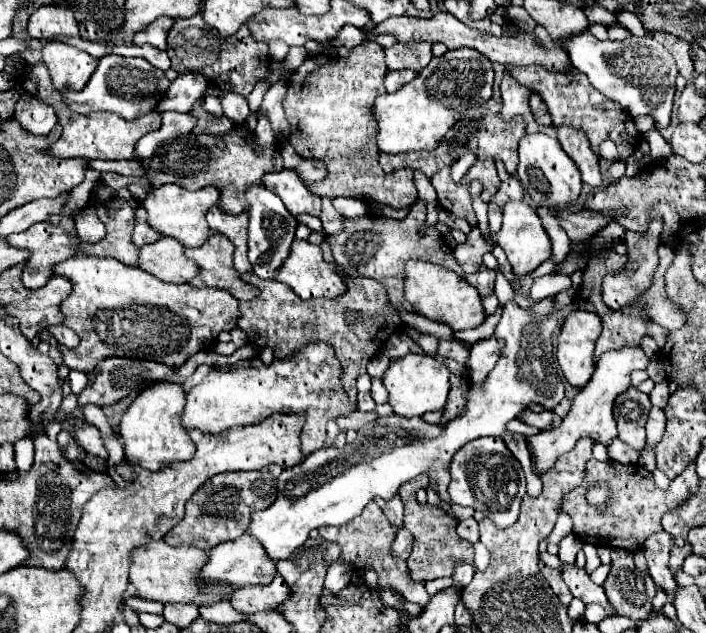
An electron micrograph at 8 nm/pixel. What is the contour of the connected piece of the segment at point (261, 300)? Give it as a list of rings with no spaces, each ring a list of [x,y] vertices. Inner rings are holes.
[[[241,274],[241,278],[261,290],[261,294],[251,302],[239,302],[241,318],[237,326],[247,334],[249,344],[257,344],[257,348],[273,346],[277,358],[291,356],[297,348],[323,340],[335,348],[335,354],[343,366],[343,386],[349,396],[353,410],[357,408],[357,378],[365,374],[367,360],[379,354],[385,342],[399,332],[401,318],[397,310],[391,306],[387,298],[387,290],[383,284],[371,278],[357,278],[355,286],[343,296],[331,300],[301,300],[287,284],[279,284],[277,280],[261,280],[255,274]]]

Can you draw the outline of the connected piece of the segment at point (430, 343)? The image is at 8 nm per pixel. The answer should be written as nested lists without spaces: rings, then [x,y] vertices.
[[[422,333],[417,338],[416,343],[423,349],[424,354],[435,357],[439,339],[432,334]]]

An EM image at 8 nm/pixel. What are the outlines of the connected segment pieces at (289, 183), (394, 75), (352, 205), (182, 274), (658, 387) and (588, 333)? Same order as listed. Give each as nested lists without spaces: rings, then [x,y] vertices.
[[[281,170],[281,172],[269,172],[263,176],[263,184],[267,190],[275,192],[285,208],[297,216],[297,214],[321,214],[321,198],[311,194],[307,186],[301,182],[295,170]]]
[[[403,70],[403,72],[387,72],[387,76],[383,80],[385,90],[387,92],[397,92],[401,86],[411,82],[415,76],[417,76],[415,72],[407,72],[407,70]]]
[[[333,198],[333,206],[343,218],[357,218],[368,213],[368,206],[357,198]]]
[[[169,236],[141,248],[139,268],[173,284],[185,284],[199,274],[199,266],[185,256],[183,244]]]
[[[667,380],[661,382],[661,384],[655,384],[655,388],[649,392],[649,400],[657,408],[665,408],[669,396],[671,396],[671,392],[669,392],[669,382]]]
[[[585,310],[571,312],[557,338],[557,362],[567,382],[583,388],[593,374],[593,348],[603,326],[599,316]]]

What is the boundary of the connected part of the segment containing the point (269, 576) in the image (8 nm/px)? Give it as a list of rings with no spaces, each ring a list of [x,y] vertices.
[[[243,534],[237,540],[221,542],[215,548],[211,548],[209,566],[205,570],[201,570],[199,576],[207,578],[207,580],[229,582],[231,586],[241,588],[241,586],[249,586],[249,584],[269,584],[275,578],[275,574],[277,574],[275,562],[271,562],[267,552],[263,552],[263,546],[259,544],[259,540],[255,540],[255,536]]]

